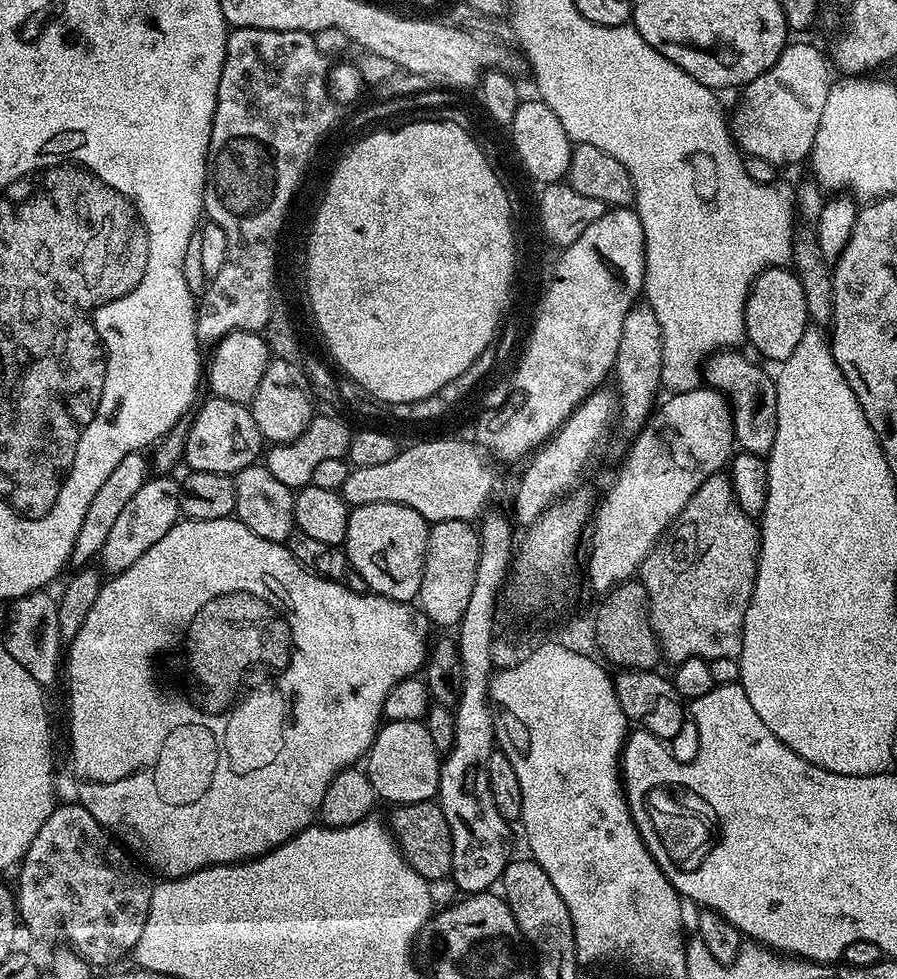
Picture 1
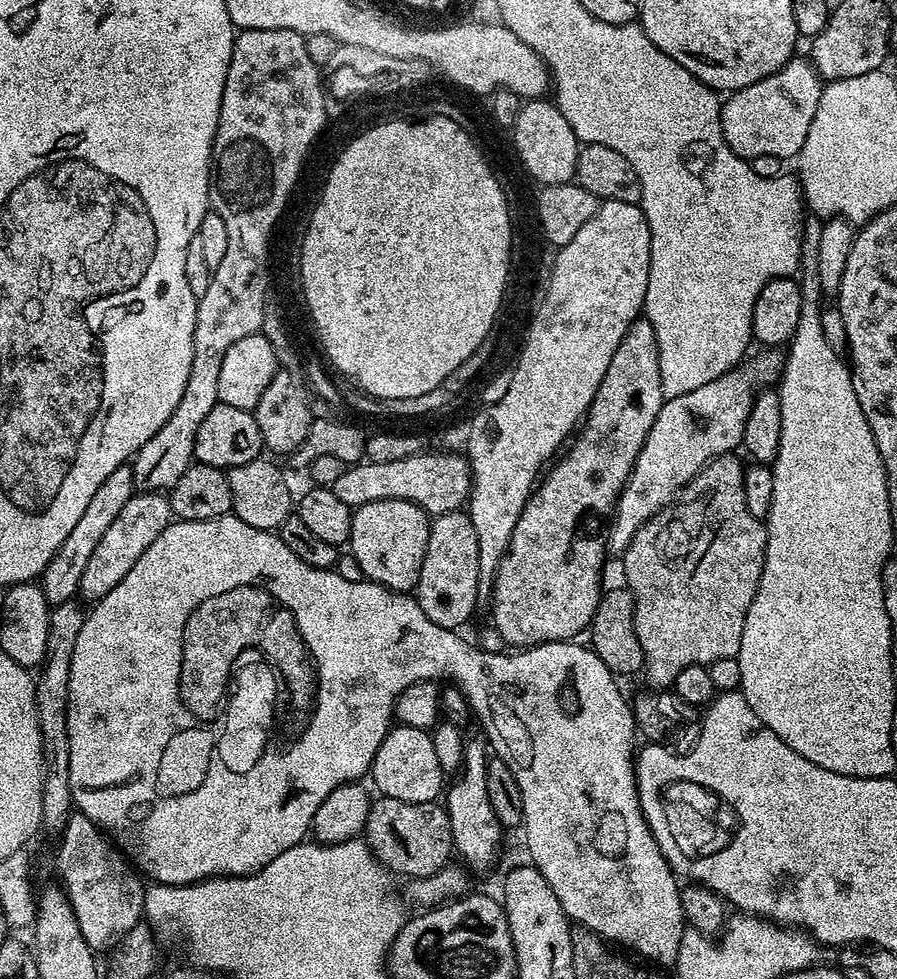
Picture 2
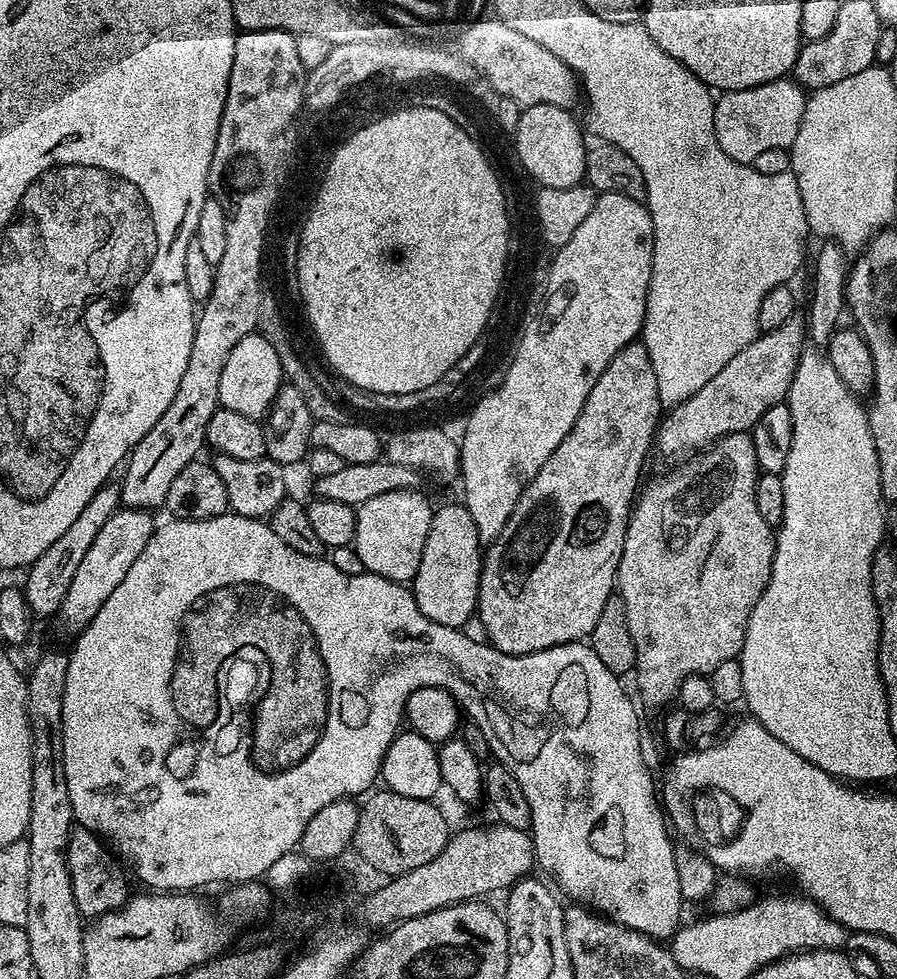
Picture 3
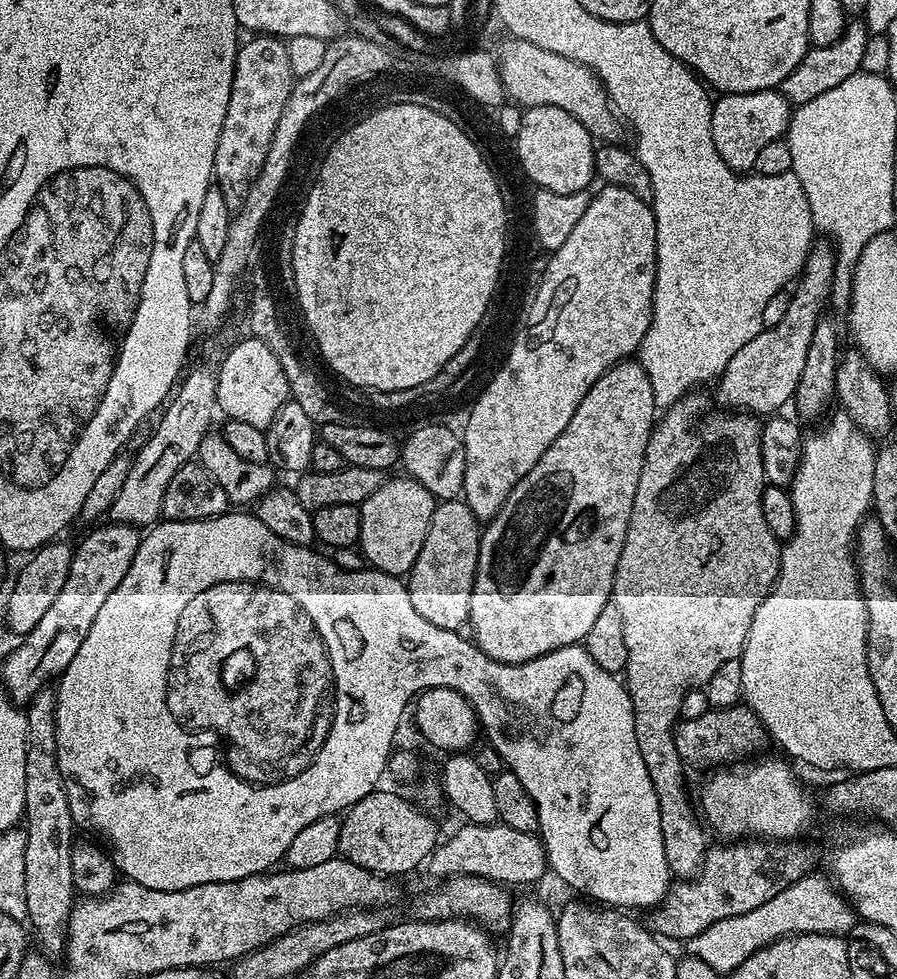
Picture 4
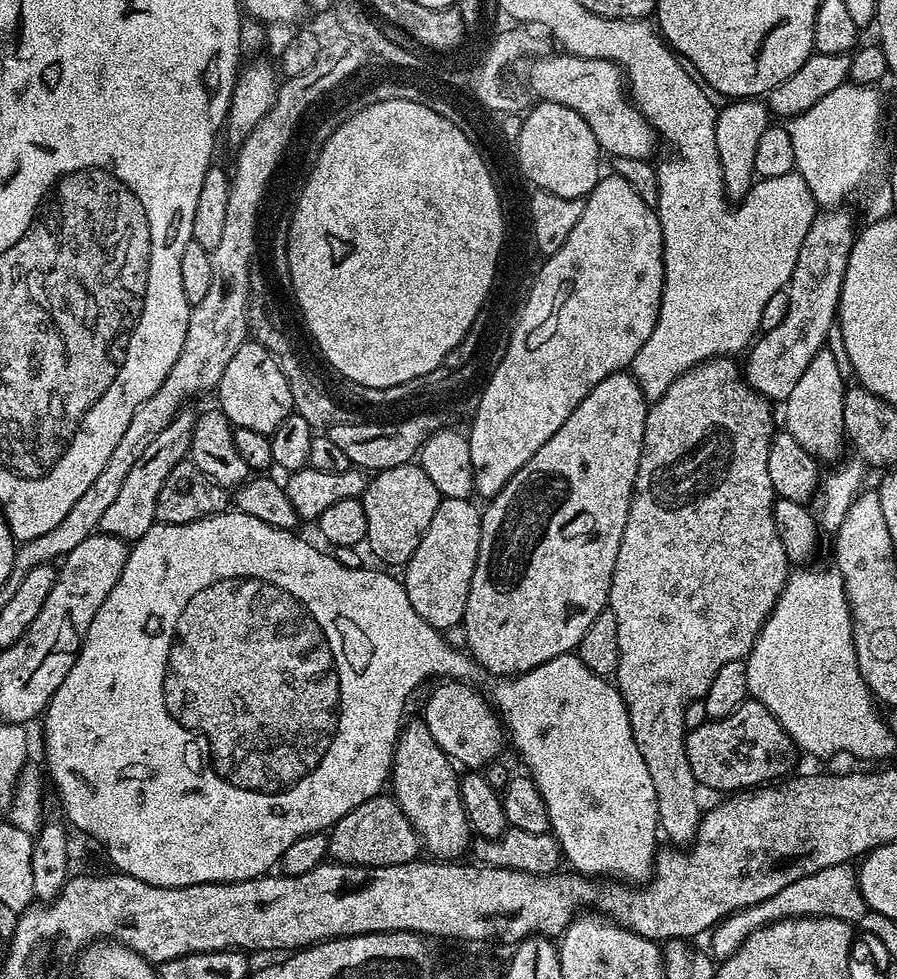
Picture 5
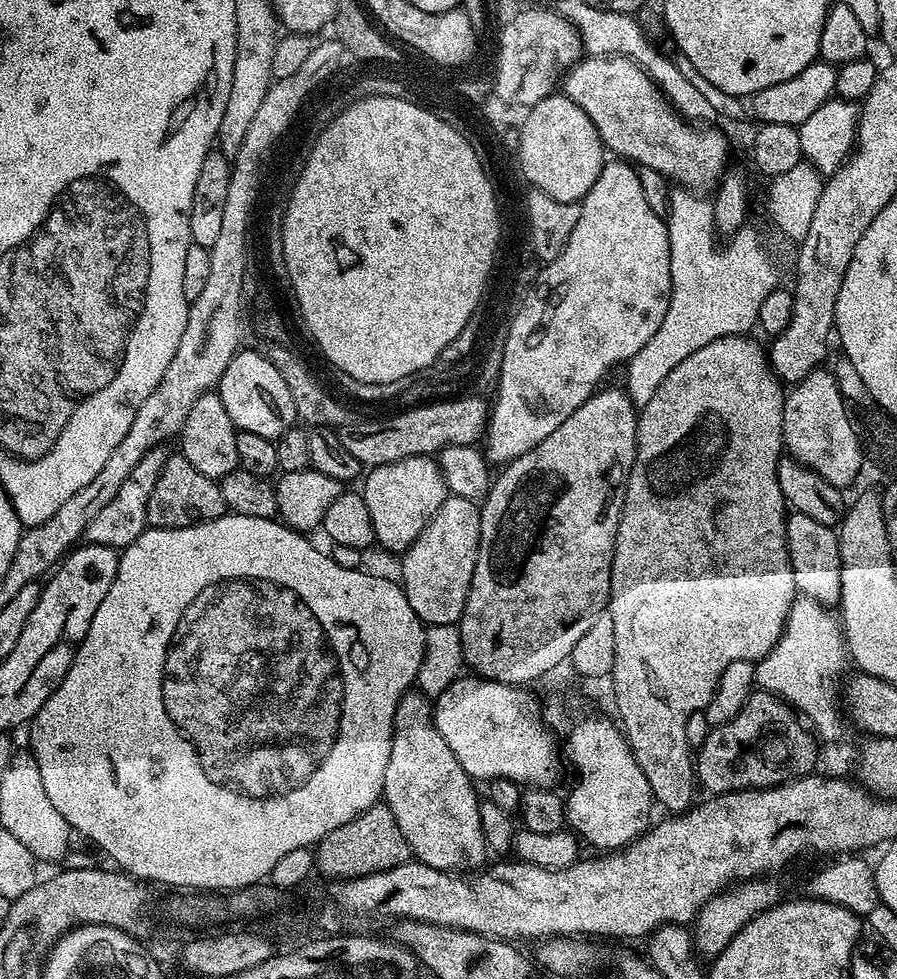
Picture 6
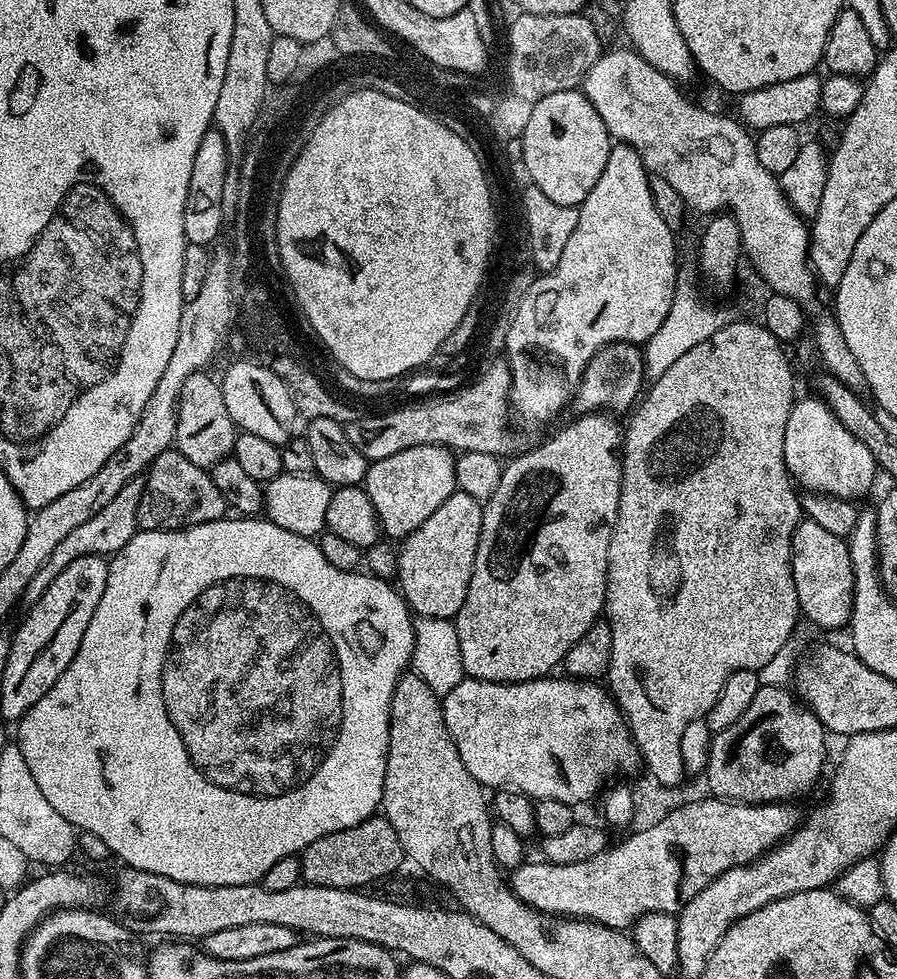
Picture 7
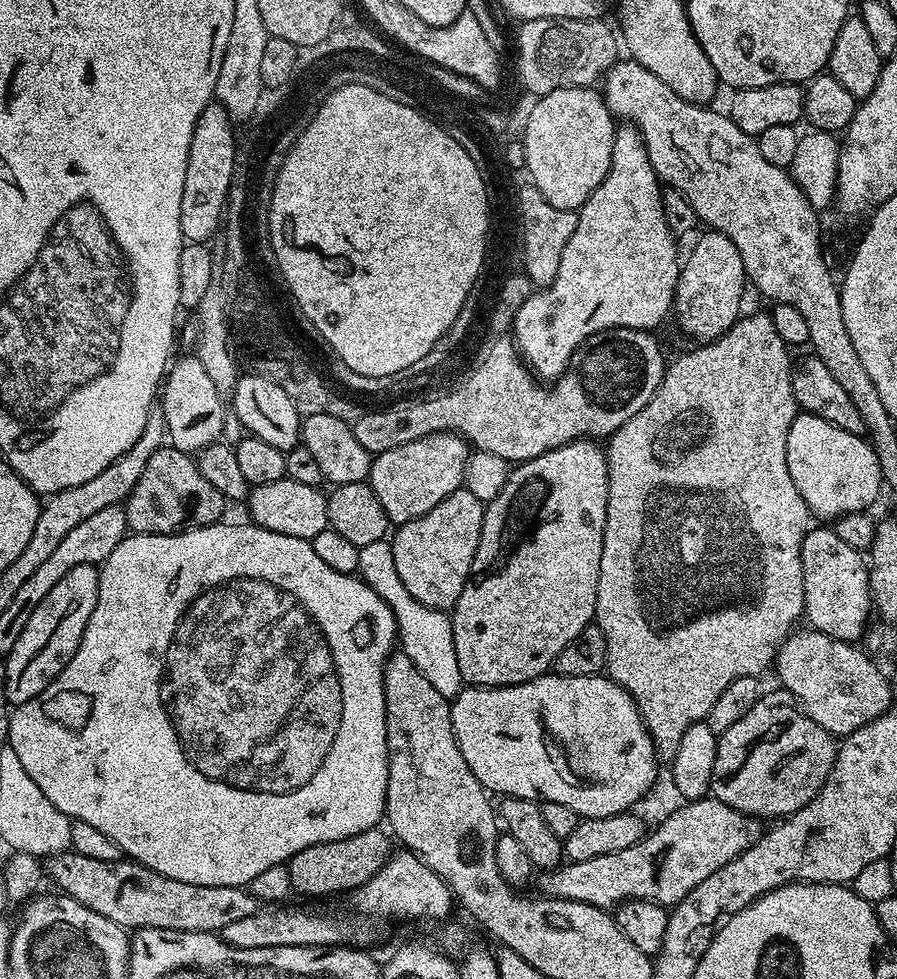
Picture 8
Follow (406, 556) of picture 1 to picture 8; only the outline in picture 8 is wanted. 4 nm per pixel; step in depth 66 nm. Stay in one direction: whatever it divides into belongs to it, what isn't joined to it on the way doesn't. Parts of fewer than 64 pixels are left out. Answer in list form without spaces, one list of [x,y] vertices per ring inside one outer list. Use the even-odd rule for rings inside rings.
[[[455,432],[426,434],[426,438],[414,438],[414,442],[406,442],[406,446],[375,453],[366,482],[372,487],[374,494],[378,494],[378,502],[382,502],[382,510],[386,510],[389,525],[399,526],[426,514],[426,510],[434,510],[438,502],[462,487],[469,455],[468,441]]]

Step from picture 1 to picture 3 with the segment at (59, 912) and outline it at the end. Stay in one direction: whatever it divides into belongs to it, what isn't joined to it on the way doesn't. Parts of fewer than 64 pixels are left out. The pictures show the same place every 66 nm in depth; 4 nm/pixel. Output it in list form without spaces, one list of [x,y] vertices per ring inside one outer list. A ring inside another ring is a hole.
[[[79,826],[73,827],[68,839],[68,869],[70,870],[70,882],[74,886],[74,902],[78,902],[81,917],[104,916],[107,912],[121,908],[128,901],[129,873],[125,865],[109,851],[105,841],[95,832]]]

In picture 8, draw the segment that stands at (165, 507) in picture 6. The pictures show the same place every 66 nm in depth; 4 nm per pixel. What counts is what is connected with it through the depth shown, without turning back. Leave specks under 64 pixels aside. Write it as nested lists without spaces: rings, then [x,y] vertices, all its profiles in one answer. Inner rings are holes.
[[[165,446],[150,457],[150,462],[146,462],[142,478],[138,478],[134,490],[128,495],[126,522],[136,534],[170,536],[174,532],[221,523],[225,519],[224,507],[223,494],[202,478],[202,470],[198,470],[195,459],[189,453]]]

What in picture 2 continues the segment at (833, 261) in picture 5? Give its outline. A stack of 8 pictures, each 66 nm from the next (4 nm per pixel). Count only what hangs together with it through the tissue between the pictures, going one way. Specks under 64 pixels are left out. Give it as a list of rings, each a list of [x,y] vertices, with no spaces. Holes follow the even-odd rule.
[[[760,350],[756,357],[745,359],[730,369],[726,374],[714,378],[714,382],[706,382],[706,386],[698,386],[698,390],[690,390],[690,394],[682,394],[678,398],[665,400],[662,410],[658,410],[658,418],[654,418],[654,426],[650,426],[650,434],[646,434],[646,442],[642,442],[642,450],[632,467],[630,478],[616,500],[616,510],[606,532],[606,544],[616,554],[623,553],[634,534],[649,518],[657,516],[666,504],[671,504],[676,493],[699,474],[711,460],[719,456],[735,453],[743,445],[746,418],[750,414],[756,393],[775,385],[784,370],[785,353],[780,350]]]

